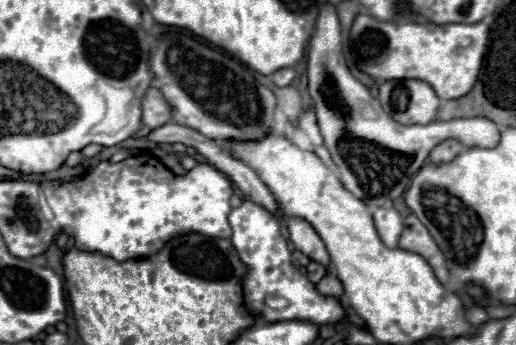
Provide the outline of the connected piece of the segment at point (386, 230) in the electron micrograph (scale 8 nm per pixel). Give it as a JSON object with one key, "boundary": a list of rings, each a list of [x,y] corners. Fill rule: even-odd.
{"boundary":[[[377,208],[373,212],[373,220],[375,220],[375,228],[377,228],[383,244],[387,248],[395,248],[397,240],[401,236],[401,228],[403,228],[399,212],[395,208]]]}

